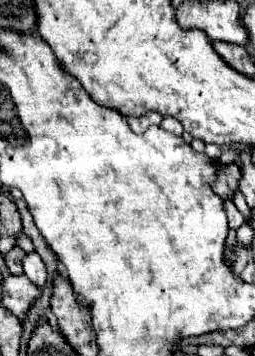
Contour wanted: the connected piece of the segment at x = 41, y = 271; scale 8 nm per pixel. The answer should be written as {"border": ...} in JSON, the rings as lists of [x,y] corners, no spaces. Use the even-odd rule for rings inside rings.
{"border":[[[32,252],[24,258],[24,274],[32,280],[32,284],[36,284],[38,288],[44,288],[44,284],[48,282],[48,270],[46,264],[42,262],[42,258]]]}

